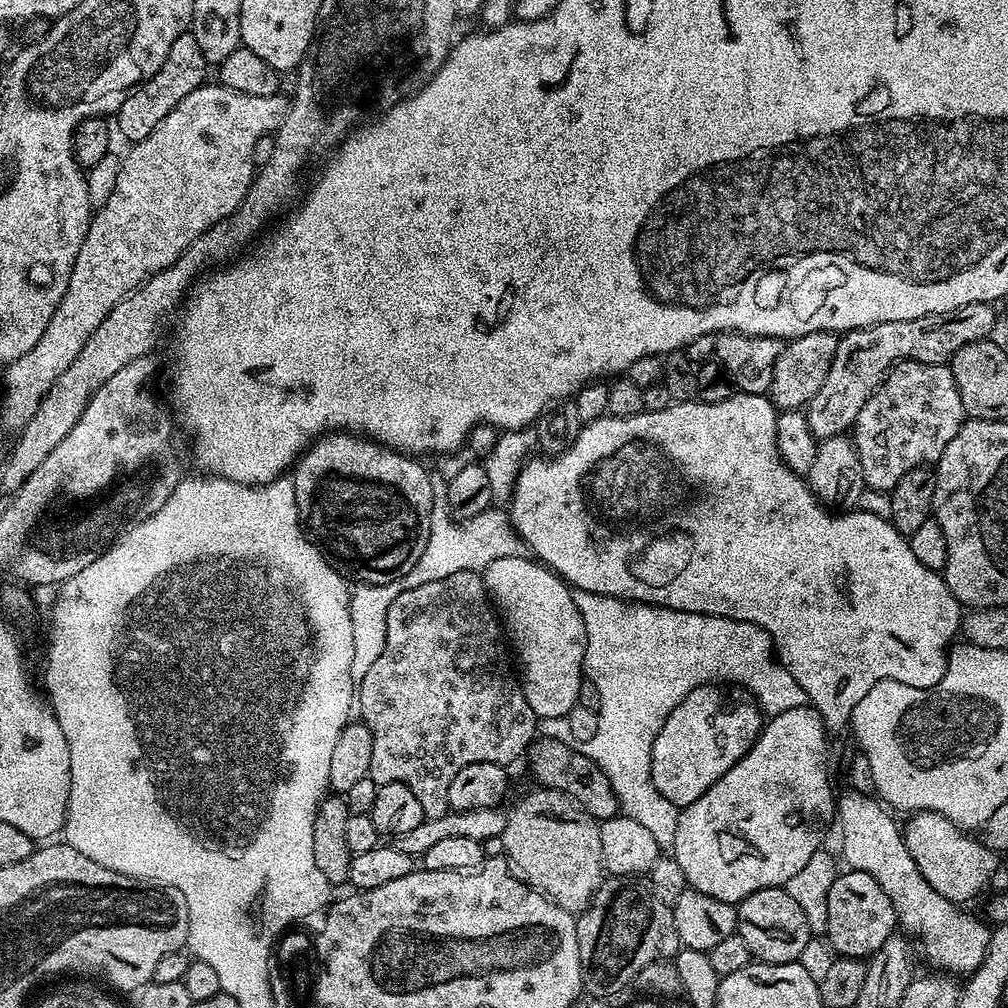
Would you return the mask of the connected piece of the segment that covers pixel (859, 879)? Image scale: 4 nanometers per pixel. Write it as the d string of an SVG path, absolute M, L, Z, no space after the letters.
M851 870L841 871L830 886L830 894L826 898L826 926L828 927L826 939L833 953L837 957L853 958L871 958L880 949L882 942L886 942L886 938L894 935L898 928L894 906L890 898L886 898L886 890L882 890L882 886L878 886L878 882L870 878L870 874Z

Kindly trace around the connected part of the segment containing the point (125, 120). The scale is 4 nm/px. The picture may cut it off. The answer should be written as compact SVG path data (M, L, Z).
M191 31L184 32L176 39L174 46L170 46L170 54L166 62L162 62L160 69L149 80L136 85L124 99L122 106L116 109L114 119L118 132L120 127L121 134L128 142L146 138L146 134L150 134L150 130L154 130L154 126L158 126L158 122L162 122L162 118L166 118L166 114L170 114L170 110L174 110L174 106L178 106L178 102L186 98L186 94L194 94L194 90L204 87L209 79L208 71L210 65L202 54L202 49L198 47L198 42L192 37Z

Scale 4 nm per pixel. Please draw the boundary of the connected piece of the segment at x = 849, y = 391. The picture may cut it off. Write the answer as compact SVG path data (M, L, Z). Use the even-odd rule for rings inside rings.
M971 304L962 306L953 312L944 312L941 316L923 316L922 318L910 318L902 322L882 322L872 324L869 328L854 328L851 332L845 332L836 341L836 353L834 362L830 362L830 370L826 374L826 382L822 382L822 390L814 394L812 401L806 405L808 425L817 441L825 440L831 436L847 433L855 424L858 410L874 394L874 390L883 382L888 374L888 369L901 360L917 360L927 364L948 364L952 356L966 342L978 342L987 340L993 335L996 328L996 312L992 304Z

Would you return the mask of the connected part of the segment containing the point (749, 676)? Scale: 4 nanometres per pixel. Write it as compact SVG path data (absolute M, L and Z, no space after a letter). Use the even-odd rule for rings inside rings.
M581 588L575 589L572 597L586 626L584 674L594 690L598 690L600 699L596 714L598 730L594 730L594 738L590 738L586 745L586 753L608 776L619 811L634 818L634 822L639 822L652 835L654 842L661 846L671 846L680 809L674 802L670 802L670 798L662 798L662 794L658 794L658 786L654 786L652 747L658 730L662 730L674 706L678 706L686 694L695 688L716 682L712 680L729 680L732 684L741 684L753 696L749 697L755 701L761 713L769 717L782 714L786 710L805 707L808 696L776 659L770 634L756 624L725 616L707 616L697 612L659 608L656 604L637 604L606 594L594 594Z

